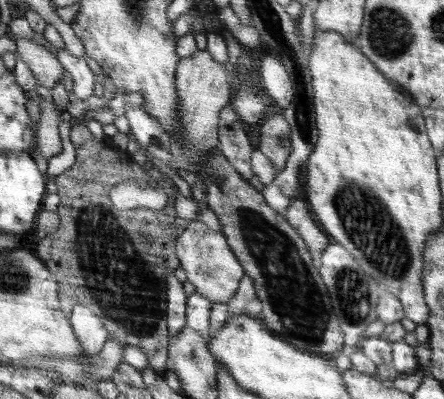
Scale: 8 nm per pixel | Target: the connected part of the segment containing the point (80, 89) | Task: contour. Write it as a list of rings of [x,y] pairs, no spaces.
[[[58,48],[55,56],[61,62],[63,69],[69,71],[72,77],[74,95],[80,99],[94,95],[94,74],[86,64],[86,60],[83,57],[76,57],[62,48]]]

